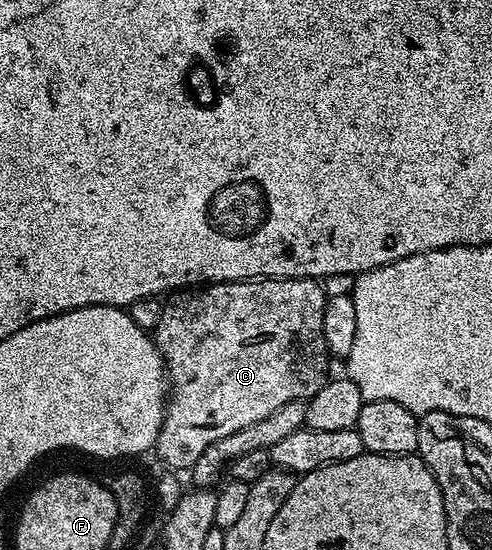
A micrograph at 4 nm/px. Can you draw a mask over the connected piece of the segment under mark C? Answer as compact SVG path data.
M261 278L209 284L199 291L188 290L177 295L172 298L177 300L170 301L161 310L154 339L164 359L170 391L154 452L168 467L165 469L191 470L202 450L218 438L226 438L226 434L234 434L234 430L242 430L242 426L254 426L254 422L262 422L262 418L270 418L270 414L274 414L278 406L286 406L286 402L306 402L328 383L330 357L322 334L326 292L316 284L319 283L312 278Z

